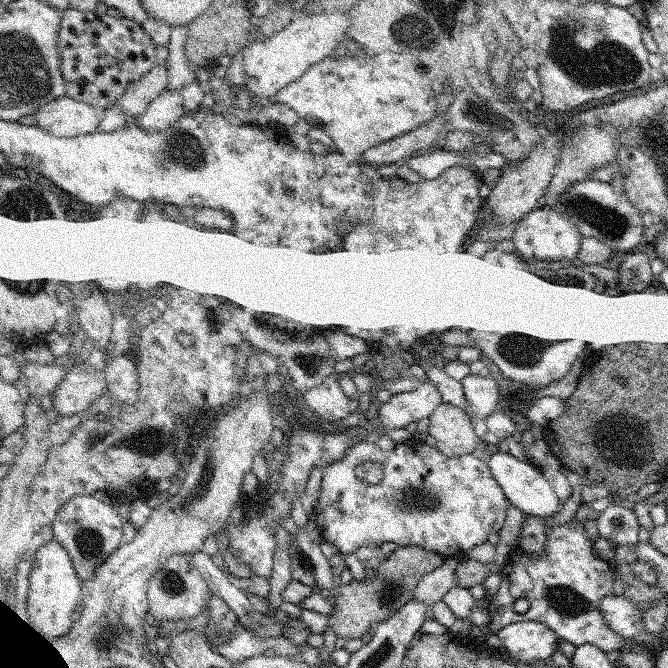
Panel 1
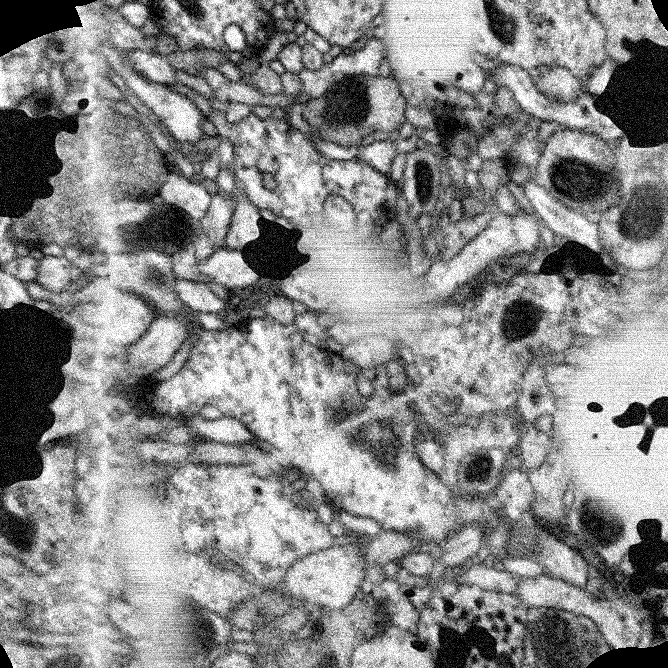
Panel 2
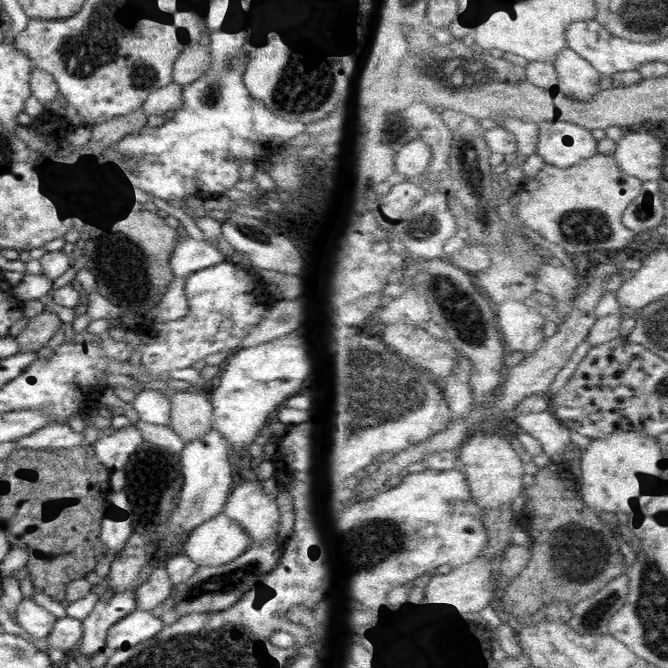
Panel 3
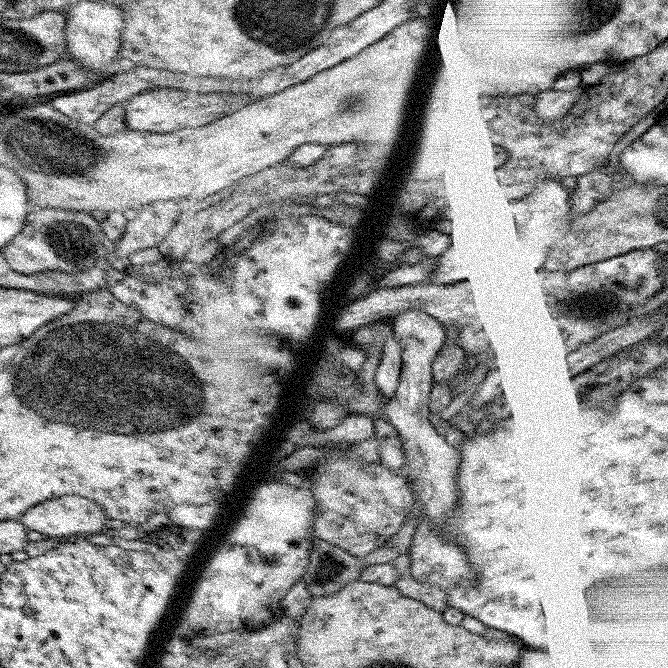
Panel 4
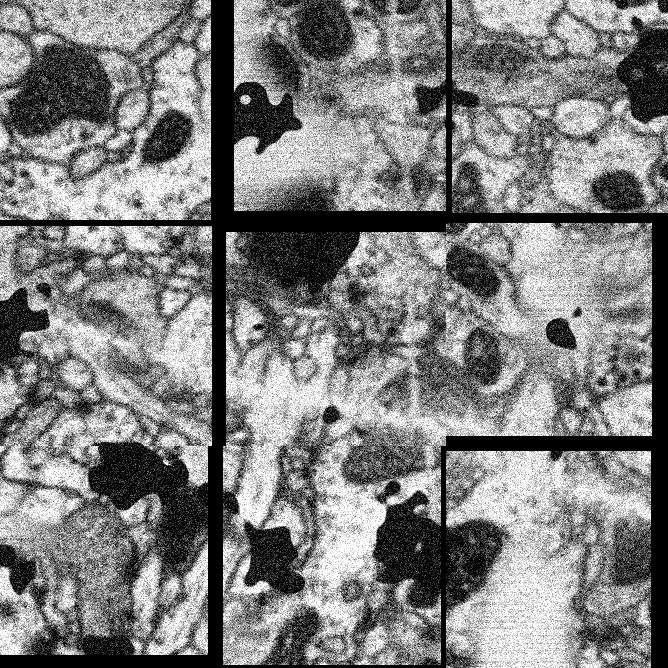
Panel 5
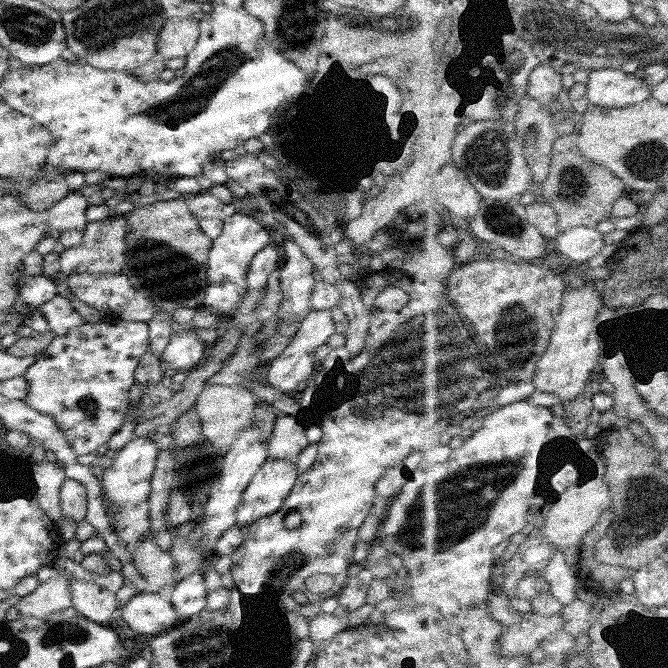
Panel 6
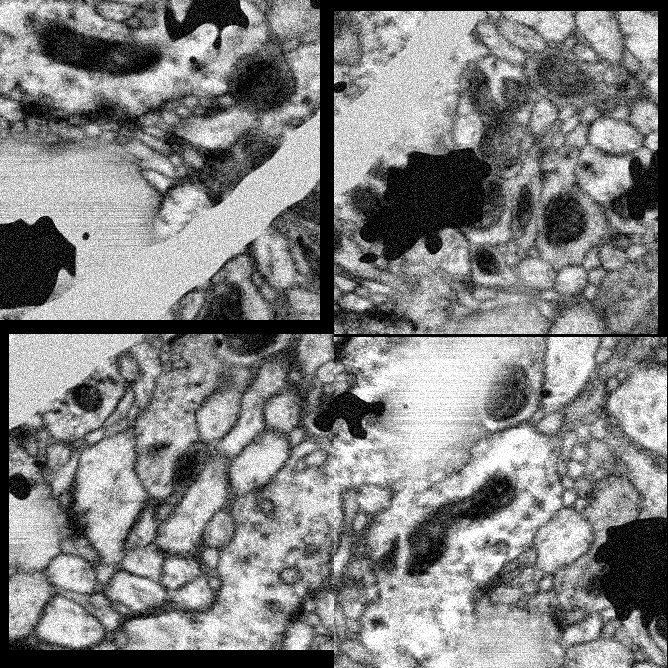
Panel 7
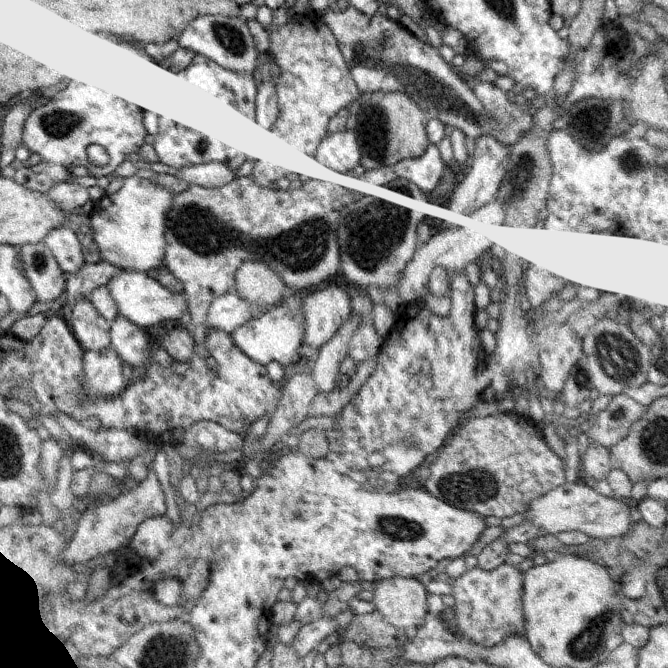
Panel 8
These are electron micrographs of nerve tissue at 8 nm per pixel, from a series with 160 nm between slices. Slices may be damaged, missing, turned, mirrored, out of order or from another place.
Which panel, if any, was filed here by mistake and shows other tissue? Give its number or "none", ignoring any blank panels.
4

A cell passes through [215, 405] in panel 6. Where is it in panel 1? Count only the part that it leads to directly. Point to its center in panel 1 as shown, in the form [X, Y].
[452, 427]

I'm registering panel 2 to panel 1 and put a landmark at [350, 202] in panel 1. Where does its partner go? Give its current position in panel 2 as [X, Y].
[289, 411]

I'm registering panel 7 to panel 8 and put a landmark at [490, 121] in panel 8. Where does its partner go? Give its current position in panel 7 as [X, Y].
[187, 137]

